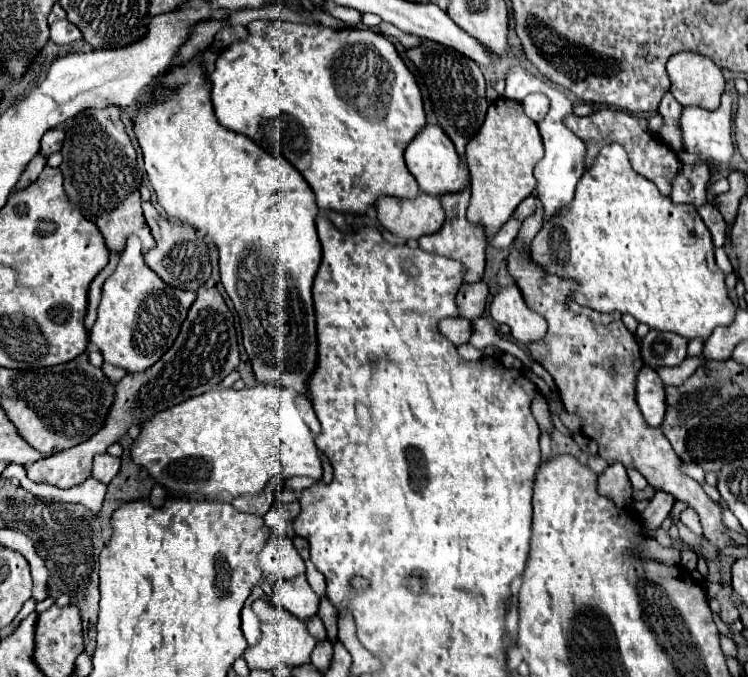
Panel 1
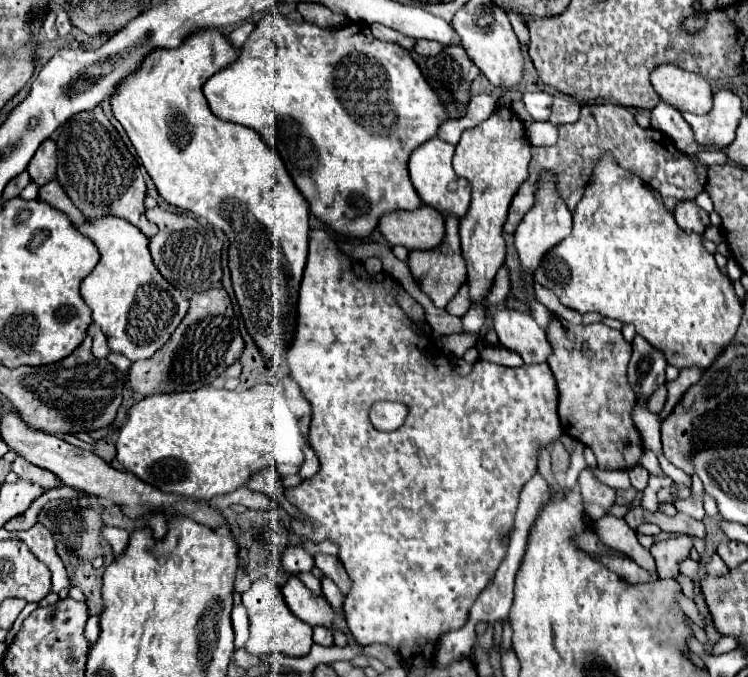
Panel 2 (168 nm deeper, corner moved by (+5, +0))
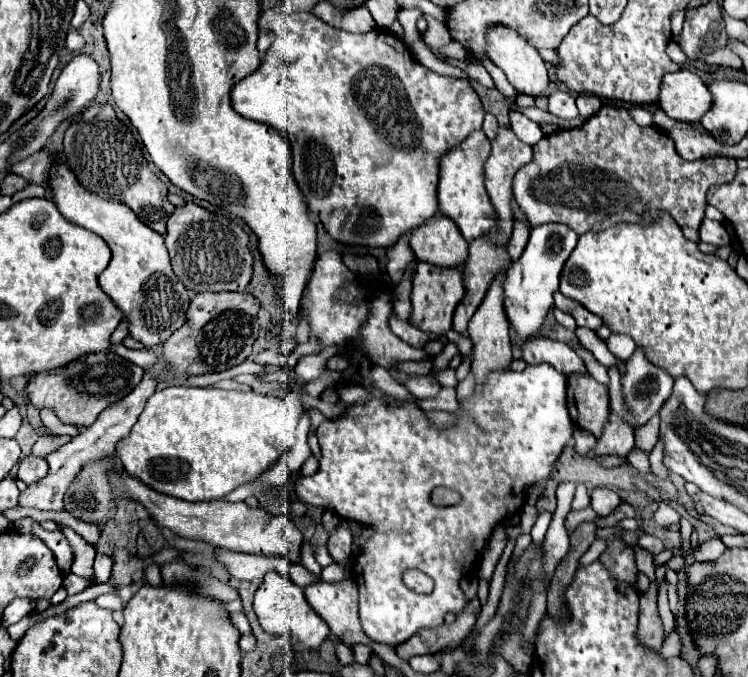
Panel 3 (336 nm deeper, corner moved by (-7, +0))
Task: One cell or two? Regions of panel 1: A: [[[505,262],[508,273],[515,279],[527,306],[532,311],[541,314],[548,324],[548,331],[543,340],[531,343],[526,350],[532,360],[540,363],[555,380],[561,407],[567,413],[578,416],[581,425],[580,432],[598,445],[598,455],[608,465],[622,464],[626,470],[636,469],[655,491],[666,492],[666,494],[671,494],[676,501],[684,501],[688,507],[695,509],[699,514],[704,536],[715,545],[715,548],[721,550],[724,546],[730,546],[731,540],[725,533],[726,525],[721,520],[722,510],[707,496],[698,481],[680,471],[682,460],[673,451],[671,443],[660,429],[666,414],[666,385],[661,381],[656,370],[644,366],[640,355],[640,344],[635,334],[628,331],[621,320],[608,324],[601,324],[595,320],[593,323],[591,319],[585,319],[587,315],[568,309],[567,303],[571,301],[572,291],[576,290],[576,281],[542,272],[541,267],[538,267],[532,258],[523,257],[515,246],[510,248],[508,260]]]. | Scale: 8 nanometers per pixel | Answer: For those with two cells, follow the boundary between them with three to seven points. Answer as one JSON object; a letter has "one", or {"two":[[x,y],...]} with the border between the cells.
{"A":{"two":[[644,366],[636,376],[635,399],[644,420],[650,426],[659,427]]}}

